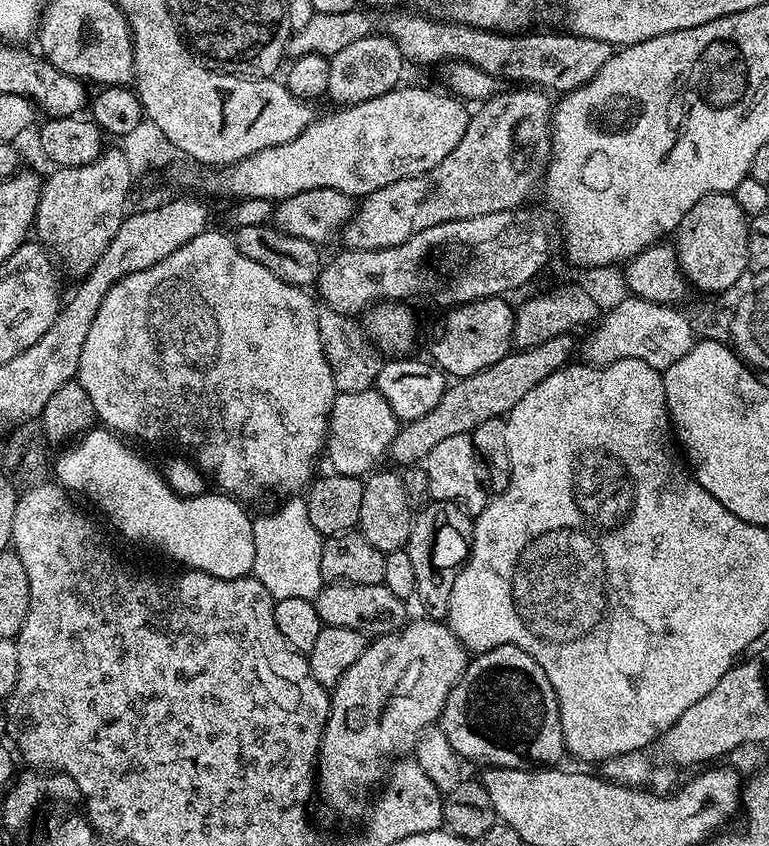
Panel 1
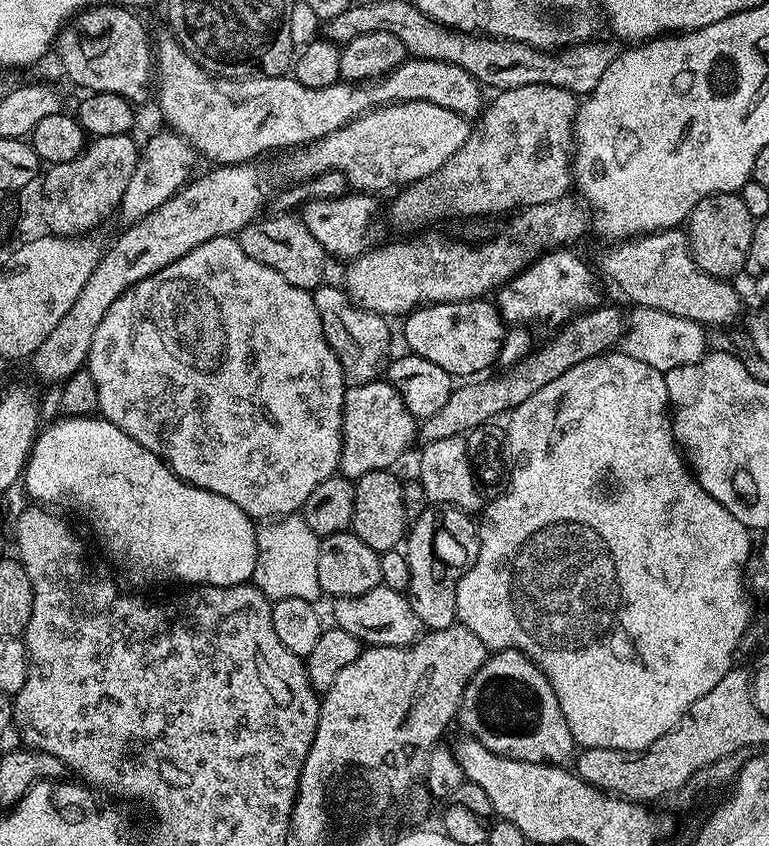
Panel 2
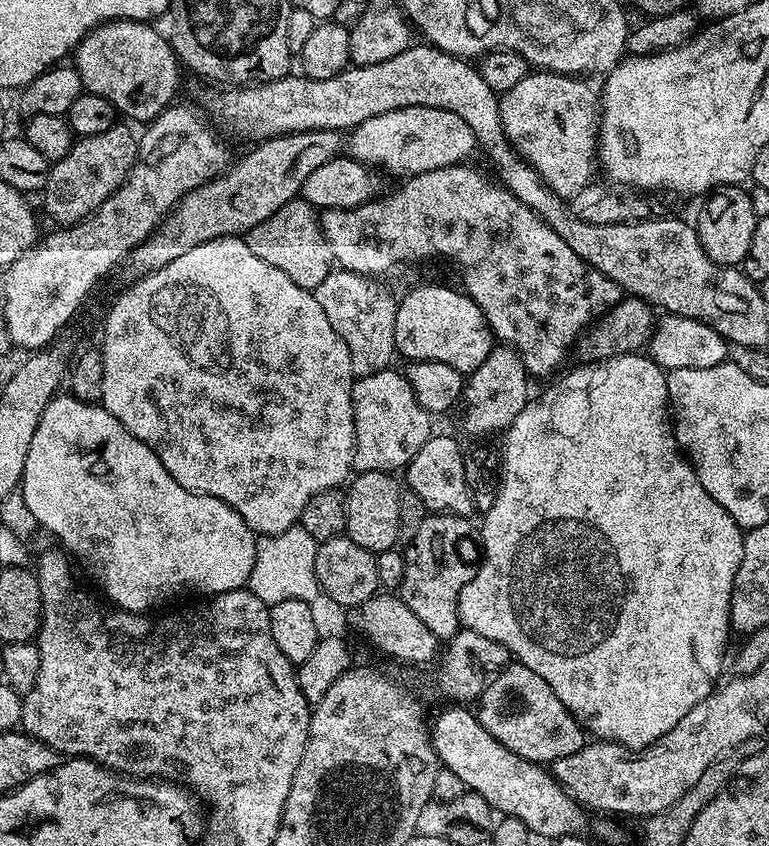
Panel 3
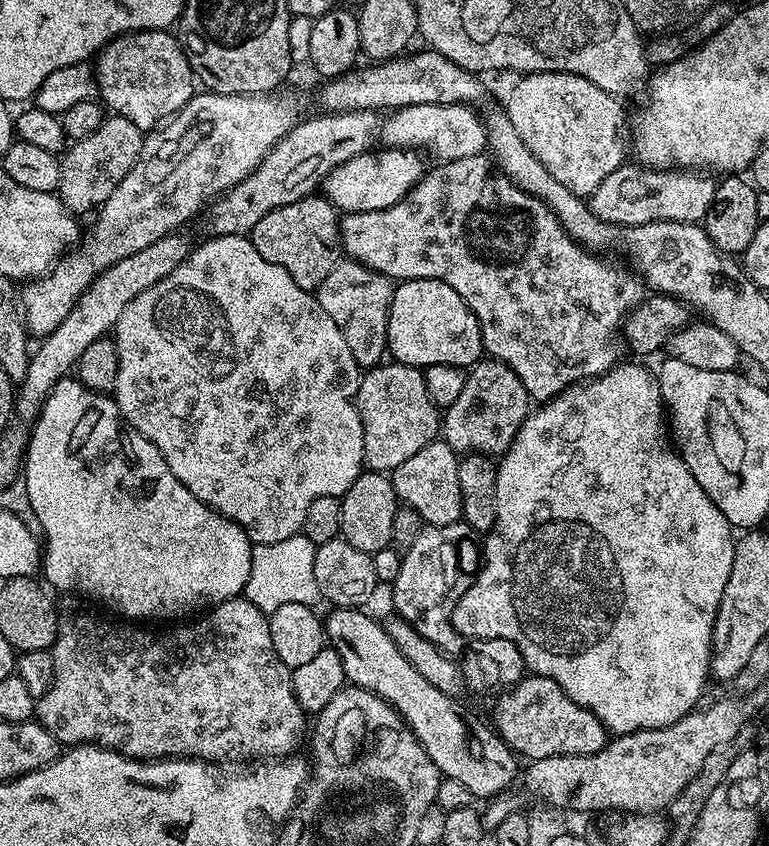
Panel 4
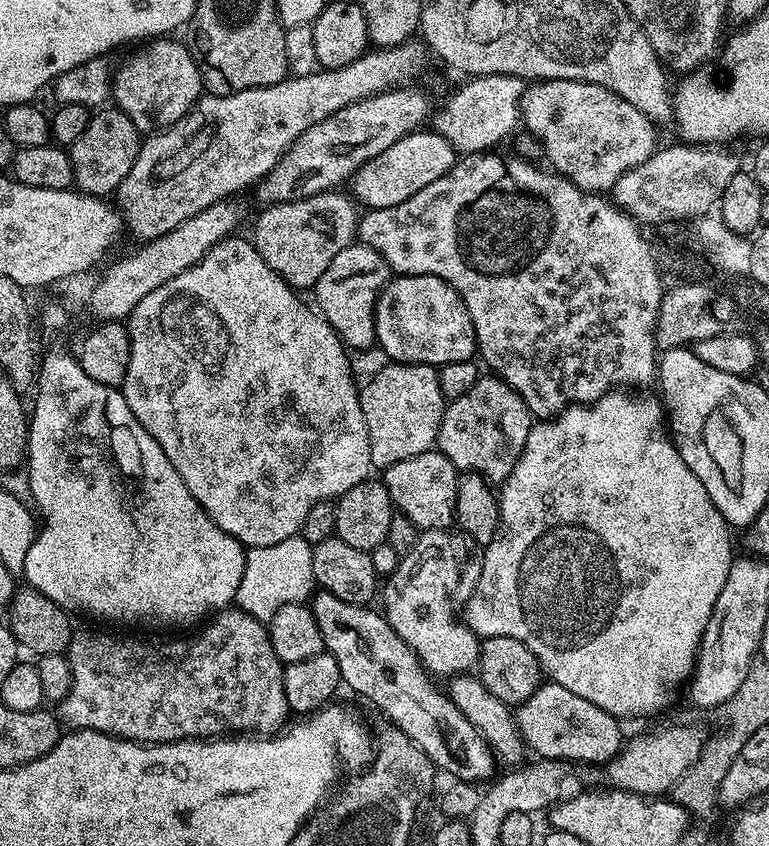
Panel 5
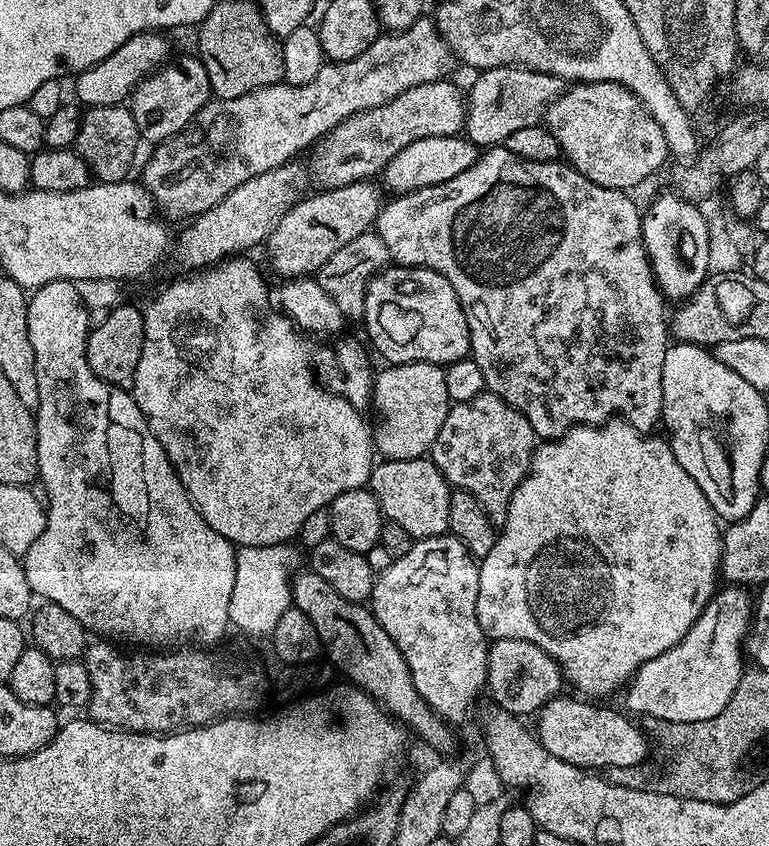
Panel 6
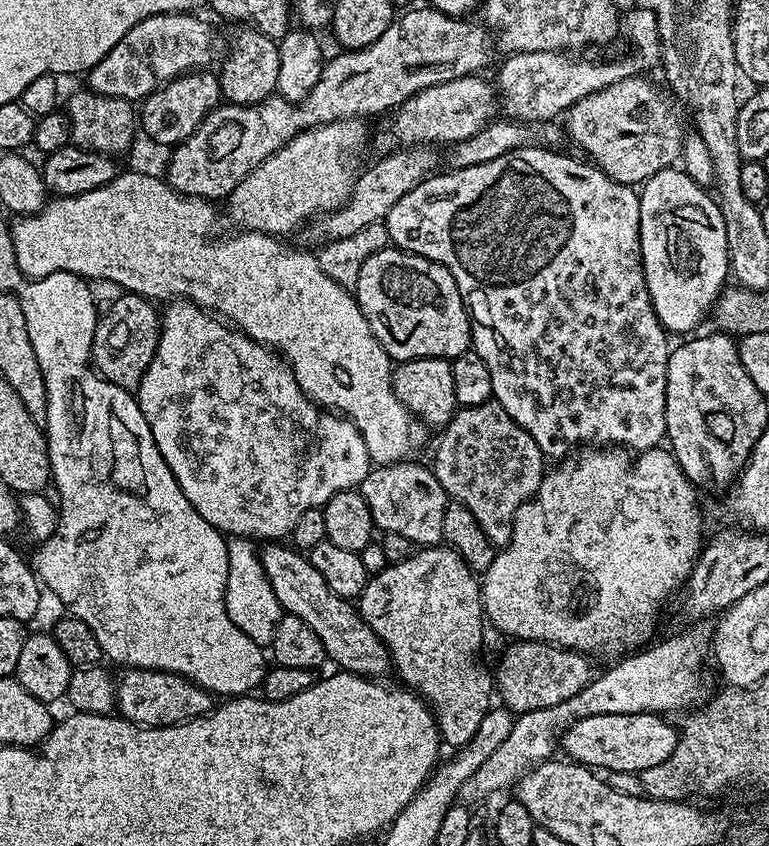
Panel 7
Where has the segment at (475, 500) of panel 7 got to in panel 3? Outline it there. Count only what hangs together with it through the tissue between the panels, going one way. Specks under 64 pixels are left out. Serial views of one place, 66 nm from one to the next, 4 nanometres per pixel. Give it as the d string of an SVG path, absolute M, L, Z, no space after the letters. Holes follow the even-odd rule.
M494 346L490 350L490 354L486 354L486 362L482 362L482 366L478 366L478 370L467 373L466 383L464 385L464 394L462 404L464 408L464 432L468 436L476 436L472 438L492 438L497 434L507 432L508 427L514 422L514 418L518 418L518 414L522 414L522 410L530 403L530 395L528 396L528 383L530 377L524 370L524 364L520 361L520 355L512 348L507 346Z

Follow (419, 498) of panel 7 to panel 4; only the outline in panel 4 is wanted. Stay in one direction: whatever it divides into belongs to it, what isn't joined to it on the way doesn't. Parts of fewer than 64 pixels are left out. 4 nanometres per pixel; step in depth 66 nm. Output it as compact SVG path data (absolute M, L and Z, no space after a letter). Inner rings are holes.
M443 438L431 440L418 454L406 458L390 473L396 499L409 504L424 519L425 525L437 528L459 524L462 520L462 490L458 490L460 456Z

